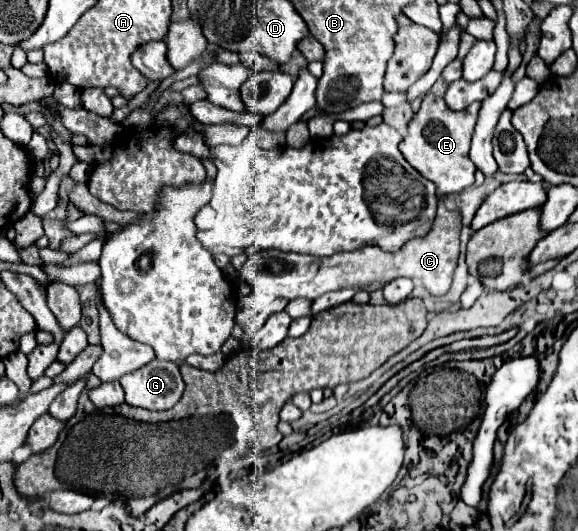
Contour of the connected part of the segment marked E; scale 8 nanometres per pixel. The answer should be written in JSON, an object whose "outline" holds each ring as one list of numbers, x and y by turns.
{"outline":[[427,94,419,112,409,122,407,136,399,144,399,150,403,152,407,162,419,174,423,174,423,178,431,180,437,186,437,196,461,192,475,182,475,166,469,160,469,148,479,118,479,108,481,104,471,104,461,112,453,112,447,108,443,98]]}

